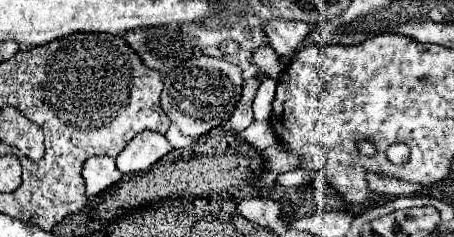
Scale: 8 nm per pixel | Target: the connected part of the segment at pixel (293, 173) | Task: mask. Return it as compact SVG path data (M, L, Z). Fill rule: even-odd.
M291 169L291 171L285 171L277 177L277 183L283 185L283 187L295 187L295 185L303 185L303 183L309 183L313 179L313 175L305 169Z

